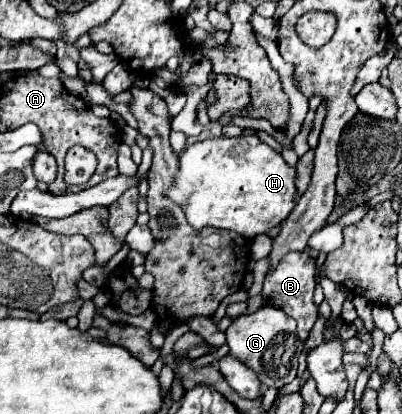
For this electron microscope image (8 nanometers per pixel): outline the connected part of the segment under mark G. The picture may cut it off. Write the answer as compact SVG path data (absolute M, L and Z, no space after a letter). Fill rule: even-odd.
M260 307L256 313L240 315L232 321L226 329L226 345L230 347L230 355L242 361L246 367L254 369L258 379L266 387L282 387L296 377L298 371L298 357L304 349L304 341L298 341L296 321L274 307Z

